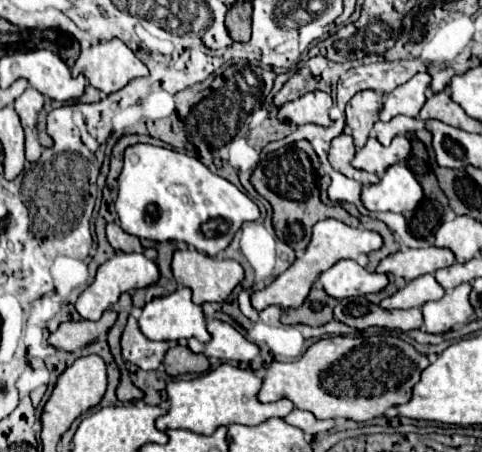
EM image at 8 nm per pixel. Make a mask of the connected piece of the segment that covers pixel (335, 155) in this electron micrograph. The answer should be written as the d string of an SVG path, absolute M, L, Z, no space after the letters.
M339 135L331 141L331 149L329 149L329 163L333 169L337 169L339 173L343 173L345 177L351 177L363 185L371 185L375 181L379 181L377 175L371 175L367 171L359 171L351 165L355 157L355 147L353 147L353 139L349 135Z

